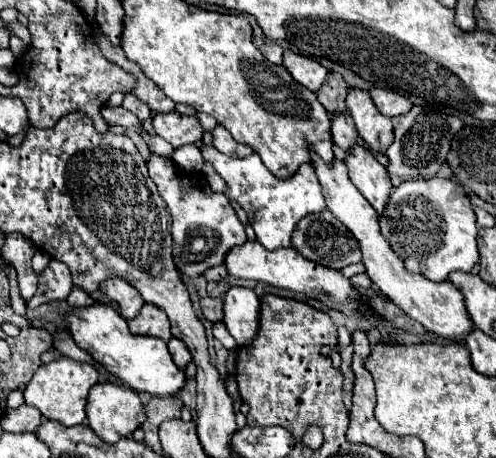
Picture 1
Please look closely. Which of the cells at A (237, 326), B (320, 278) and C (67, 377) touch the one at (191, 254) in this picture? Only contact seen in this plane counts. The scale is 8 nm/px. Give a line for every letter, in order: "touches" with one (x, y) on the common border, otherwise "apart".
A: apart
B: touches (231, 248)
C: apart

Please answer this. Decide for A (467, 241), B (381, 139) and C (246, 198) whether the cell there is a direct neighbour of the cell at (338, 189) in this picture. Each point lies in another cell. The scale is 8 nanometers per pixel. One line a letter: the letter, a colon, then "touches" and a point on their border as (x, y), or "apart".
A: touches (401, 258)
B: apart
C: touches (320, 184)

